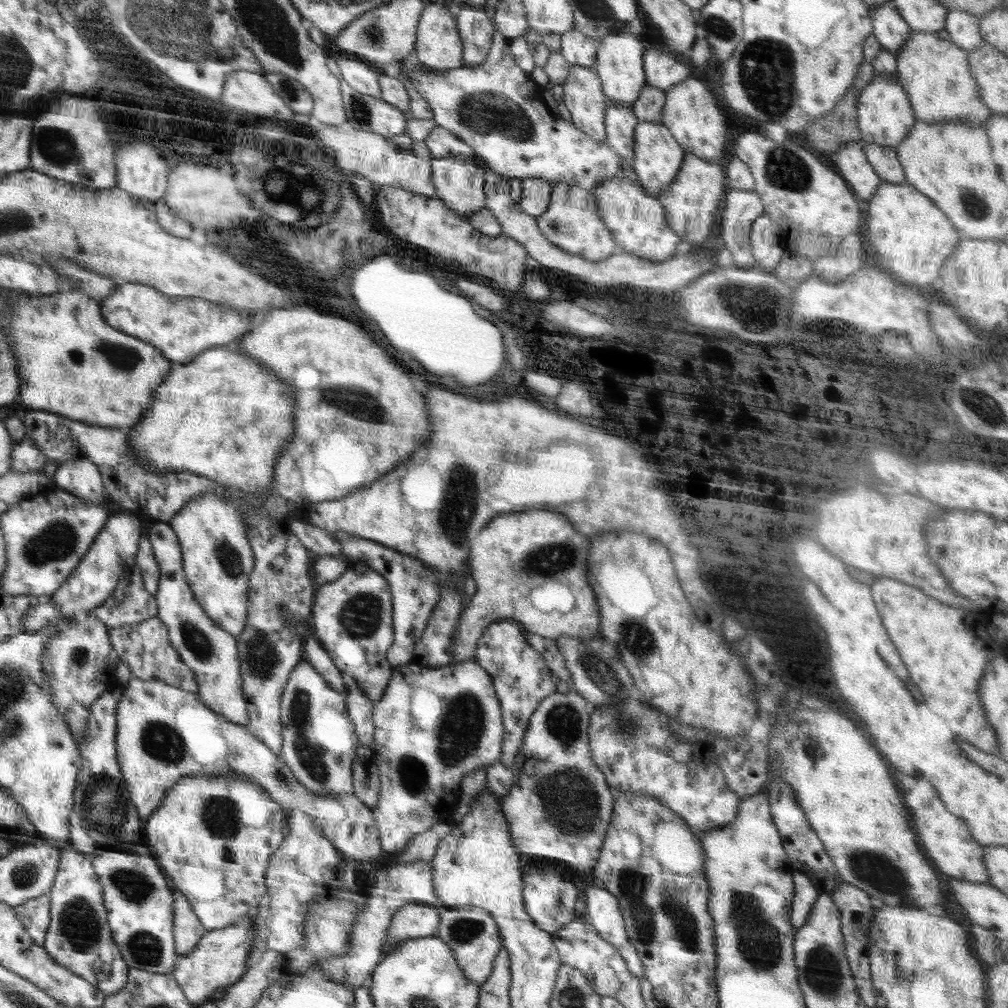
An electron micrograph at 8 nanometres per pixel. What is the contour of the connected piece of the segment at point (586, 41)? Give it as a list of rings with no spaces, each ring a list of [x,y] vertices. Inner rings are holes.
[[[578,30],[561,33],[561,48],[559,52],[574,66],[591,67],[596,62],[596,52],[599,43],[596,39],[584,36]]]

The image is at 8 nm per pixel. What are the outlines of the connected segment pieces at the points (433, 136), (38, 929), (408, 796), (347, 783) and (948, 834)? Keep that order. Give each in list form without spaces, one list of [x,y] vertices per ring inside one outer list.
[[[434,127],[424,141],[428,146],[428,150],[430,150],[432,159],[446,158],[448,156],[475,157],[474,150],[462,138],[442,127]]]
[[[49,895],[29,899],[16,908],[17,916],[37,945],[45,945],[45,937],[52,926],[52,901]]]
[[[474,658],[438,668],[422,668],[411,661],[392,668],[384,696],[373,705],[374,744],[378,754],[380,798],[372,816],[383,851],[404,850],[414,835],[442,820],[444,807],[455,807],[466,773],[500,762],[503,717],[490,674]]]
[[[301,660],[290,673],[281,700],[282,748],[279,754],[294,777],[316,794],[353,794],[352,764],[359,746],[345,695],[324,682],[308,661]]]
[[[902,778],[903,796],[906,798],[906,804],[912,810],[914,816],[914,826],[918,832],[918,838],[922,842],[922,846],[926,848],[928,856],[938,864],[938,868],[954,878],[967,880],[968,882],[978,882],[978,884],[990,884],[988,879],[988,871],[984,864],[984,846],[972,840],[972,826],[966,820],[960,820],[955,814],[950,814],[950,810],[946,810],[940,800],[938,791],[930,782],[920,780],[920,778]]]

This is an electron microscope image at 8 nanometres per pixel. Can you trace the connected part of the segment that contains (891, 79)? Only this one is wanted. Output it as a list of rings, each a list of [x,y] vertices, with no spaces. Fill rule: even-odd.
[[[896,73],[876,74],[870,83],[864,91],[860,92],[857,104],[861,140],[864,144],[896,148],[917,122],[911,102],[899,84],[899,77]]]

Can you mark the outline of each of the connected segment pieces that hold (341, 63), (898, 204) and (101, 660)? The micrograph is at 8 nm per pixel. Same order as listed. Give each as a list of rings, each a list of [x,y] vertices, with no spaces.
[[[338,56],[337,60],[336,68],[340,79],[346,81],[357,92],[380,98],[381,89],[378,79],[380,71],[354,60],[353,57]]]
[[[883,181],[868,201],[869,255],[876,254],[876,264],[890,276],[910,282],[908,286],[936,286],[946,256],[954,252],[962,233],[931,198],[918,192],[910,183],[892,184]]]
[[[94,615],[70,621],[61,634],[54,636],[45,646],[45,674],[52,687],[53,702],[72,728],[73,735],[78,737],[78,748],[81,748],[80,741],[86,736],[86,721],[90,718],[92,704],[110,688],[112,682],[116,682],[114,672],[119,659],[108,625]]]

